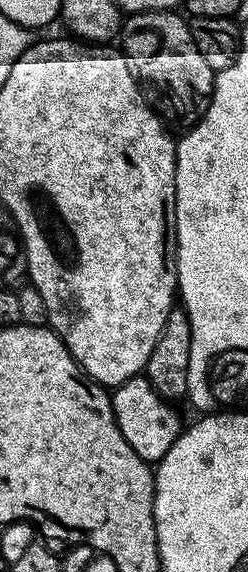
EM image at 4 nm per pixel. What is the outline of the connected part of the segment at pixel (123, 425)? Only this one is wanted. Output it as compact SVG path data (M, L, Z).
M142 374L113 389L112 399L116 426L120 426L120 434L124 434L128 446L132 446L132 450L136 450L136 454L147 462L162 460L184 431L184 423L174 409L177 407L163 398Z

